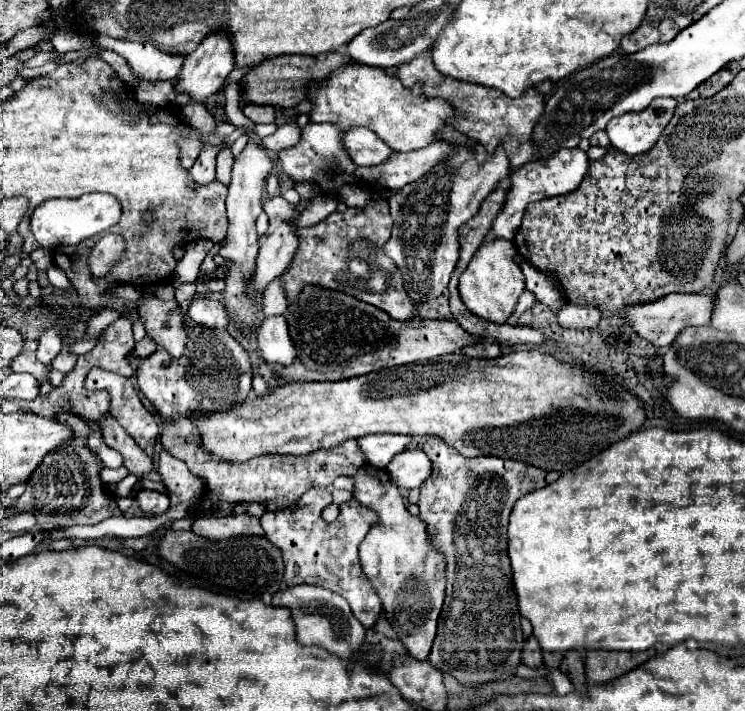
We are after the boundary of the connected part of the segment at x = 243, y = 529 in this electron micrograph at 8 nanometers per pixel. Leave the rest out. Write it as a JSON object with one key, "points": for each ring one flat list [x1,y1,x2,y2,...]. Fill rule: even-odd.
{"points":[[242,513,242,515,228,515,228,517,196,517,192,523,192,531,196,535,208,539,228,539,236,535,264,535,262,525,256,517]]}

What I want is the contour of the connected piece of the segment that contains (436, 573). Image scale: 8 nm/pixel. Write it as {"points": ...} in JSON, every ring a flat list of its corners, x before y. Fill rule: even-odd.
{"points":[[364,465,354,475,352,497,366,509,372,509,378,515,378,523,368,531,366,539,360,543,360,561,364,573,368,573,370,583,382,599,382,607,388,623,398,633,400,641,408,647,408,653,420,661,426,661,436,637,436,623,444,603,446,585,446,567,444,555,434,549,424,521,410,515,404,497,398,487,388,481,384,469,372,469]]}

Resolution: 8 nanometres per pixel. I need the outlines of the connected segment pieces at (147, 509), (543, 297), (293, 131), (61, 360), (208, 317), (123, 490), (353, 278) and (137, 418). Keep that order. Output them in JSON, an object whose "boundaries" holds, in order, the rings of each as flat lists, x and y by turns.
{"boundaries":[[[142,489,136,495,136,501,140,503,142,511,148,515,162,515,168,511,170,507,170,499,166,493,162,491,150,491,150,489]],[[524,260,520,265,526,275,526,289,530,289,540,303,550,307,552,311,558,311,564,305,564,295,560,295,560,287,548,273,540,273,536,267]],[[292,121,292,123,280,125,274,135,264,137,264,139,262,139,262,145,264,145,268,151,278,153,280,149,286,149,286,147,296,145,298,139,300,139,300,127]],[[64,341,64,343,62,343,62,351,60,351,60,353,54,357,54,361,52,361,52,367,54,367,56,371,68,373,68,371,74,369,76,359,78,359,78,355,74,355,74,353,70,351,70,345]],[[200,299,200,301,192,303,188,313,190,313,192,321,206,325,206,327,224,329,230,323,228,313,224,313,224,305,220,305,218,301,212,301,212,299]],[[129,474,125,479,119,482,116,486,115,493,118,497,128,497,128,494,134,489,134,485,137,482,138,478]],[[384,199,370,201,364,209,348,209,344,213,336,211,312,227,296,229,298,249,290,269,280,279,288,303,300,297,300,289,304,289,304,285,320,285,326,289,350,293,364,303,380,307,392,319,412,319,416,303,408,299,400,271,396,269,394,261,384,255,382,249,390,237,390,231,392,217,388,201]],[[94,369,90,371,86,381,85,387,88,390,91,389,106,389,108,395,110,395,110,413,114,415,114,419,126,429,126,433,138,443,138,447,146,453,146,455,154,455,154,445,156,445,156,439,160,435,160,425,158,425,158,419,148,413,144,409,144,405,140,403,138,395,136,395,136,389,132,385,132,381,128,377,120,377,112,371,104,371,104,369]]]}

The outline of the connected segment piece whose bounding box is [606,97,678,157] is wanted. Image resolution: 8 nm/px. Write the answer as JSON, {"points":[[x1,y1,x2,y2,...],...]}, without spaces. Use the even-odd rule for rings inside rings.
{"points":[[658,97,640,113,614,117,606,127,610,143,632,157,648,153,656,145,664,127,670,123,676,105,678,101,672,97]]}

